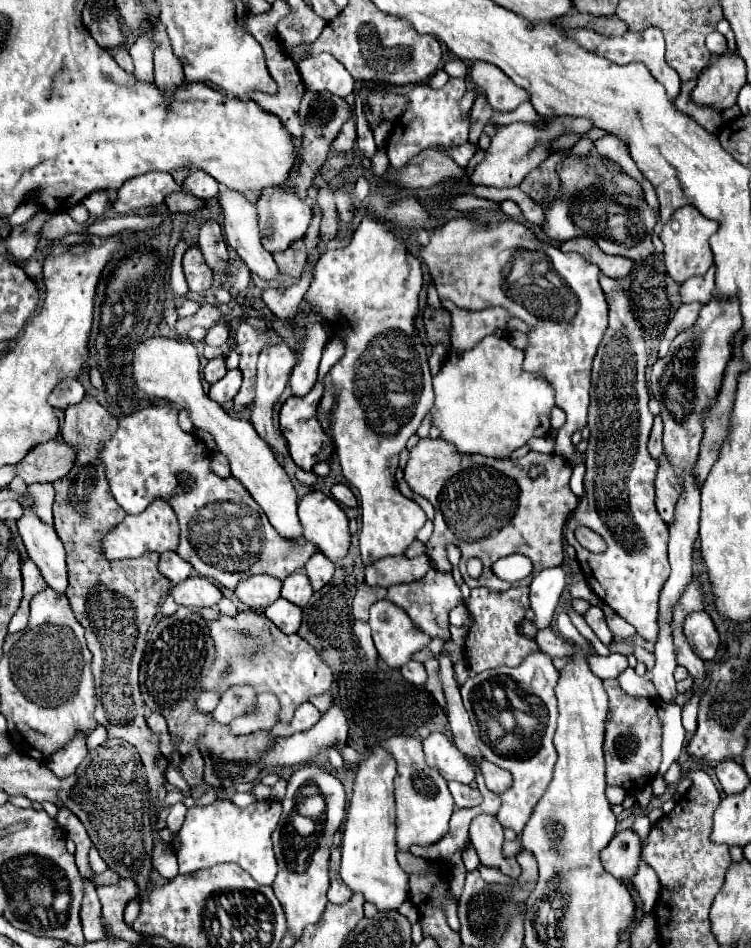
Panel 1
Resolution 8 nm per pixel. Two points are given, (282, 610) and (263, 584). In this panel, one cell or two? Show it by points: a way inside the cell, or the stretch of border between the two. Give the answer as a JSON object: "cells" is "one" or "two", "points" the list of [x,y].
{"cells":"two","points":[[263,610],[266,607],[268,607],[269,604],[274,603],[274,601],[276,601],[276,599],[278,599],[278,597],[281,596]]}

